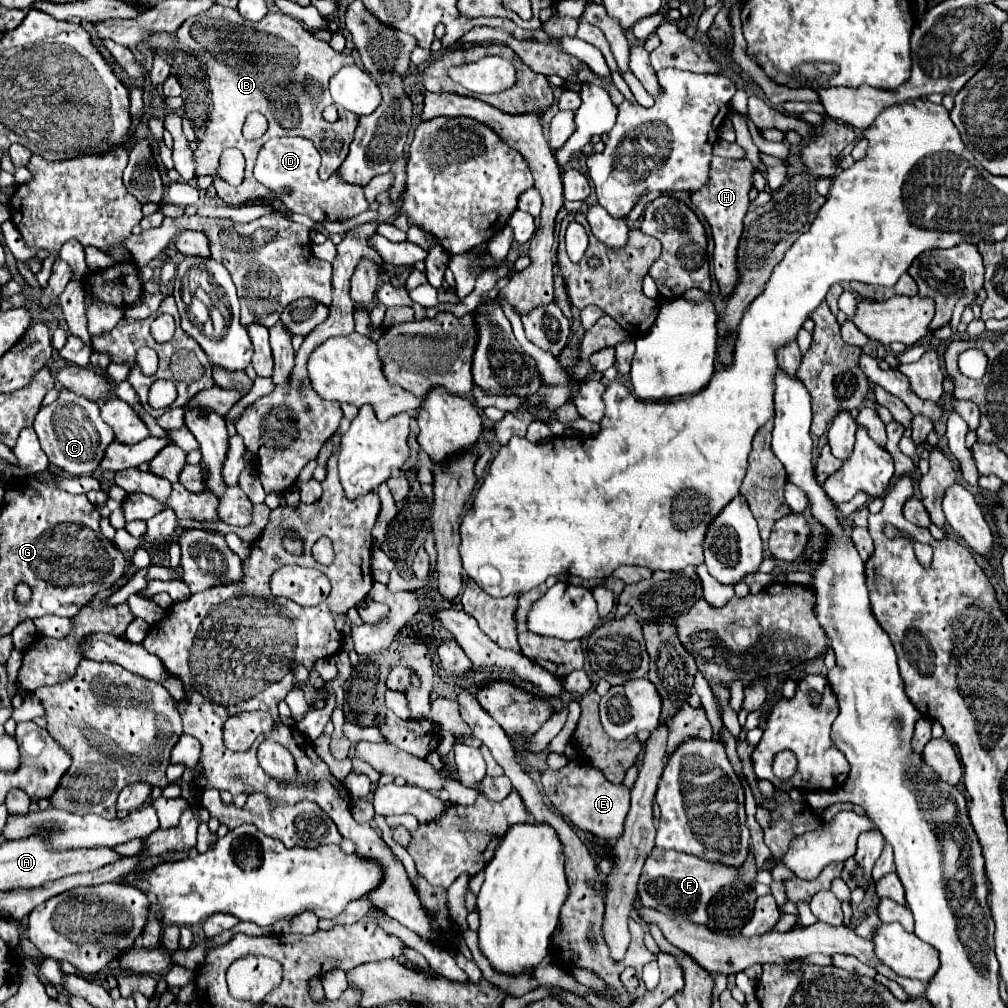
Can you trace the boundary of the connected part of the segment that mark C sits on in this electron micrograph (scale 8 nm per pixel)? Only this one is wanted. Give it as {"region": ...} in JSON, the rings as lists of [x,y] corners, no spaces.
{"region":[[[66,389],[60,391],[58,401],[38,411],[34,431],[50,465],[74,477],[92,475],[98,469],[106,447],[114,441],[114,431],[108,429],[108,425],[102,421],[98,405],[84,401],[84,397],[76,397],[76,393],[68,393]]]}

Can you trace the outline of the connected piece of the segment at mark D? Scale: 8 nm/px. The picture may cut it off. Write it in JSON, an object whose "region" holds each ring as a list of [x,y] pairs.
{"region":[[[278,137],[278,139],[270,139],[262,147],[254,167],[254,177],[266,187],[270,187],[276,195],[280,195],[280,189],[284,185],[288,185],[292,193],[280,195],[286,209],[290,213],[304,213],[312,217],[316,223],[332,223],[332,221],[342,223],[368,209],[364,191],[358,185],[344,185],[344,181],[340,181],[340,177],[334,175],[322,181],[318,177],[318,167],[320,167],[320,155],[310,139]]]}

